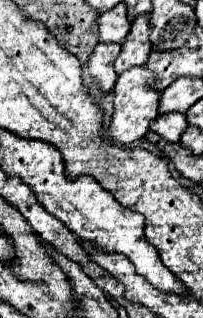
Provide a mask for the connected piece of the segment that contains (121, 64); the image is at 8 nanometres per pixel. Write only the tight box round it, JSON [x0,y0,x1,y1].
[115,16,151,74]

